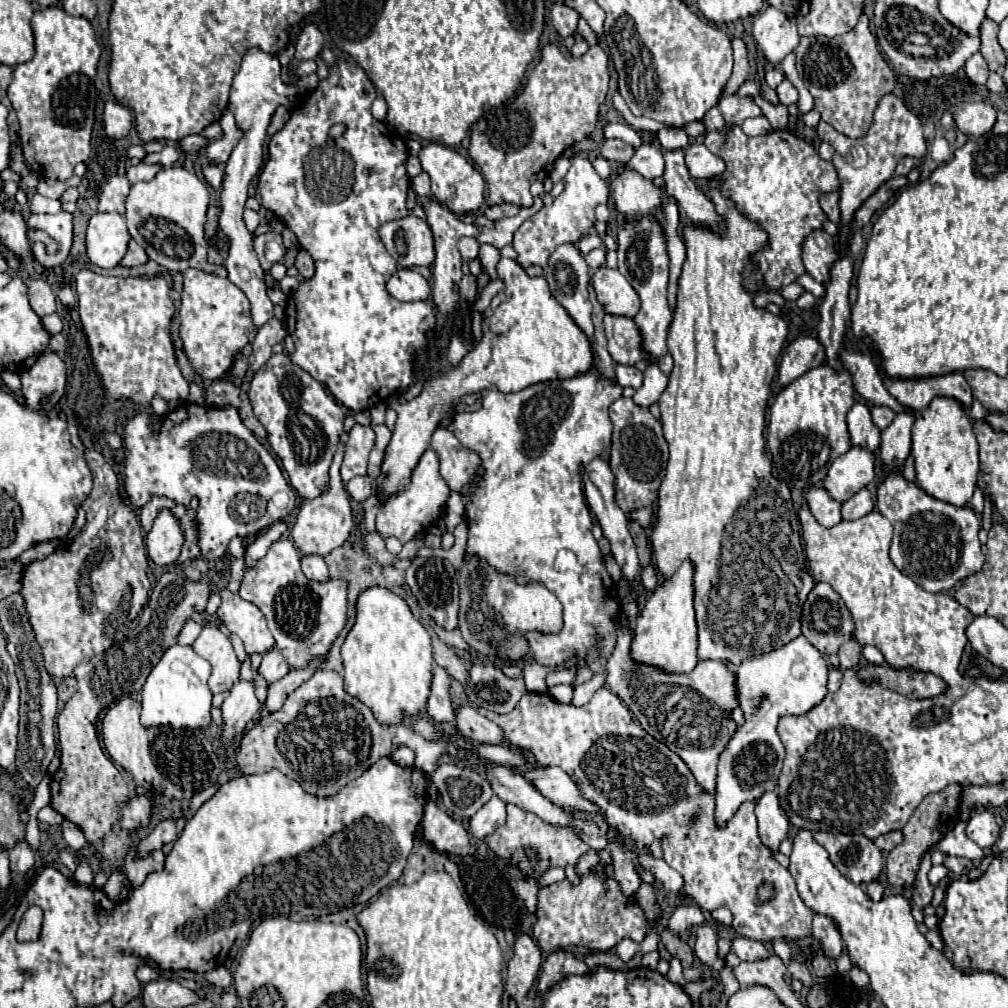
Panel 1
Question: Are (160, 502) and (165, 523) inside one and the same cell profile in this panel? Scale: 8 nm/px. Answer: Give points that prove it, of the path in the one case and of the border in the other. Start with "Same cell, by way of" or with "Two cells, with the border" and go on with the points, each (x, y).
Two cells, with the border (145, 534), (149, 533), (153, 528), (157, 515), (164, 508), (169, 509)

